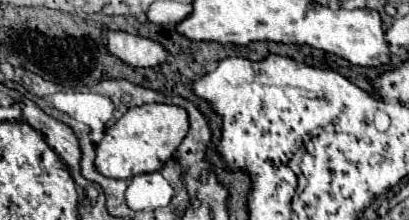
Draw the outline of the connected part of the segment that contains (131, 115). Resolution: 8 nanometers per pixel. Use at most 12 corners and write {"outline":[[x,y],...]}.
{"outline":[[174,105],[130,107],[96,145],[110,179],[160,171],[188,133]]}

